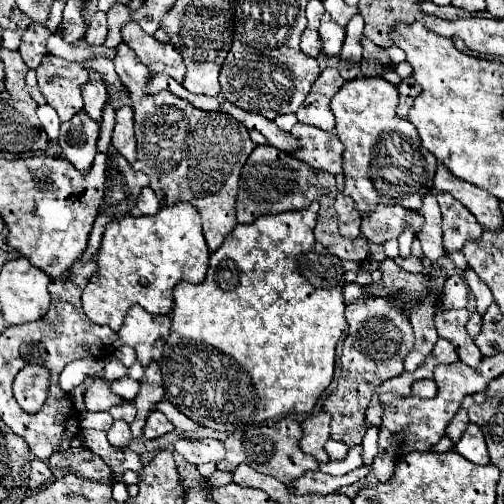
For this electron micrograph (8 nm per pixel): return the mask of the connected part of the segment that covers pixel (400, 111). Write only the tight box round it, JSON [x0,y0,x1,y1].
[397,79,421,119]

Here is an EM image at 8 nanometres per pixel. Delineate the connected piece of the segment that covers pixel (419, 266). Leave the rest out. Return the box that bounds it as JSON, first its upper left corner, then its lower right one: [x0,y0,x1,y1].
[395,255,423,273]

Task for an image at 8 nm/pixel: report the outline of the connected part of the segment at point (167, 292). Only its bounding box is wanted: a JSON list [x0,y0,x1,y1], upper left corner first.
[83,203,209,331]

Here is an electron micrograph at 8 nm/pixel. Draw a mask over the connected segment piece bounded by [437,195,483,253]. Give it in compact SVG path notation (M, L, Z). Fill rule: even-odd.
M437 195L443 213L443 247L445 251L461 251L465 241L479 239L483 229L473 215L457 199L449 195Z

